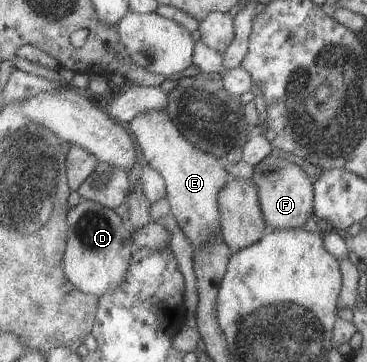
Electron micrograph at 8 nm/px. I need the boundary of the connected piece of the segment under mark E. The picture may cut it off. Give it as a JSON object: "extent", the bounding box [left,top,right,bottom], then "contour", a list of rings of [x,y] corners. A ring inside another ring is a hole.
{"extent":[127,108,230,246],"contour":[[[166,108],[136,115],[127,129],[136,136],[148,165],[163,175],[171,215],[178,221],[186,239],[192,246],[202,245],[204,241],[212,243],[221,233],[218,193],[224,183],[230,180],[228,170],[224,169],[225,160],[192,145],[180,133]]]}

